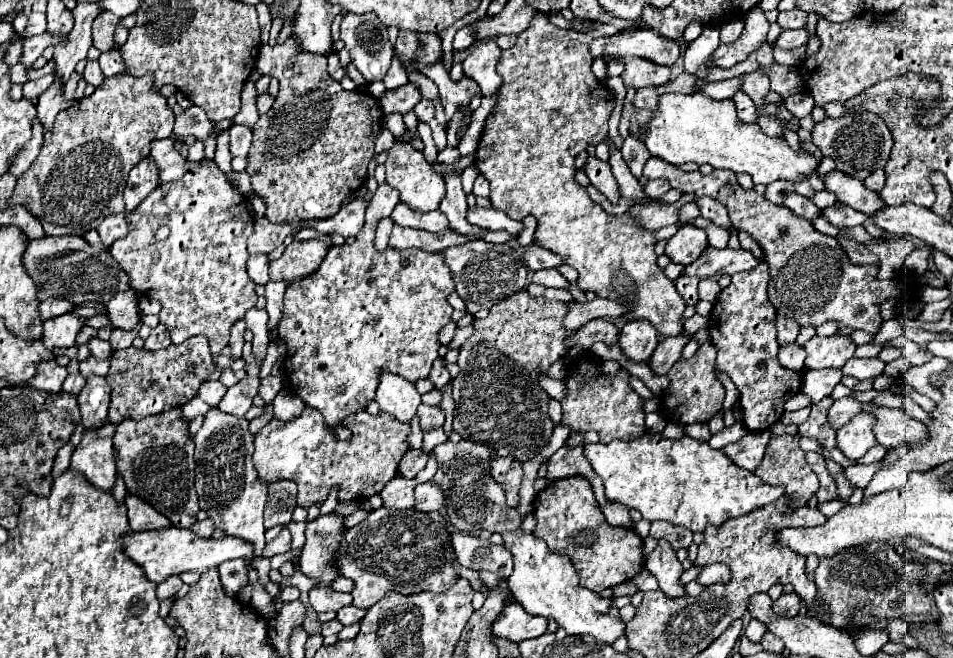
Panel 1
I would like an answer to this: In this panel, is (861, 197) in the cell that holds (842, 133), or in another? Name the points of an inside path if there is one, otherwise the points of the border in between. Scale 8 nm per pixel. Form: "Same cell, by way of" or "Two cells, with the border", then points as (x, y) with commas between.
Two cells, with the border (836, 169), (838, 171), (844, 172), (845, 174), (848, 174), (849, 176), (852, 176), (853, 178), (856, 178), (857, 180), (864, 181)

